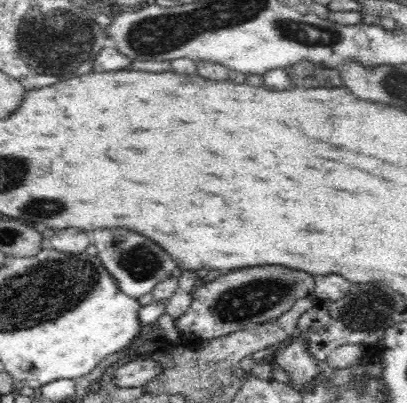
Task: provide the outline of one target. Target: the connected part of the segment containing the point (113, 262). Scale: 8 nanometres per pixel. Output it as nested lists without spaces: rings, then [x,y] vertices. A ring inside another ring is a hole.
[[[115,228],[115,230],[97,230],[95,232],[95,246],[99,250],[99,260],[113,277],[119,291],[130,295],[131,298],[140,297],[152,293],[155,286],[161,280],[172,277],[173,269],[176,267],[171,256],[161,250],[151,240],[145,240],[137,232]]]

